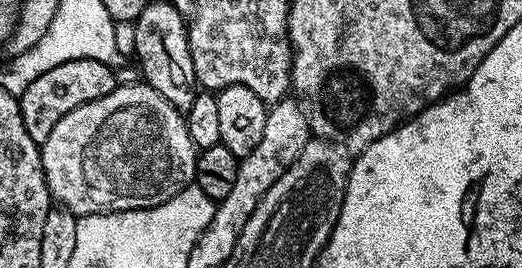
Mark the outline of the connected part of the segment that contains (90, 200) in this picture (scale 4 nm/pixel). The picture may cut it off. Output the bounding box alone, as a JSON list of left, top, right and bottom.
[40,80,197,216]

